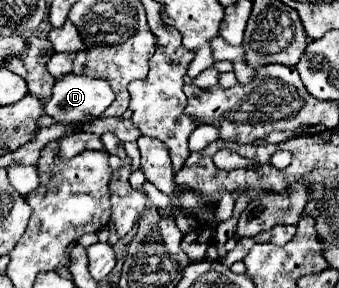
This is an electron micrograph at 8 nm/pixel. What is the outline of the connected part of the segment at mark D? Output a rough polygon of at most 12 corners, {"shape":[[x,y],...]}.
{"shape":[[101,78],[57,80],[45,114],[57,122],[89,122],[113,102]]}

